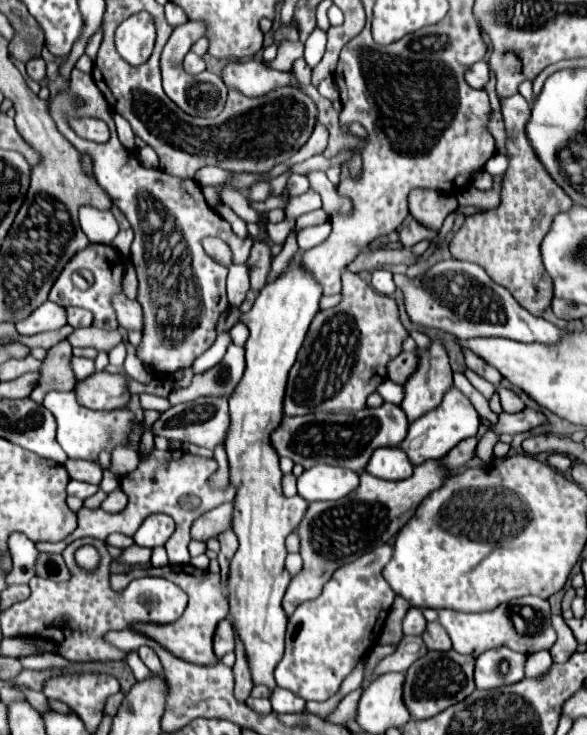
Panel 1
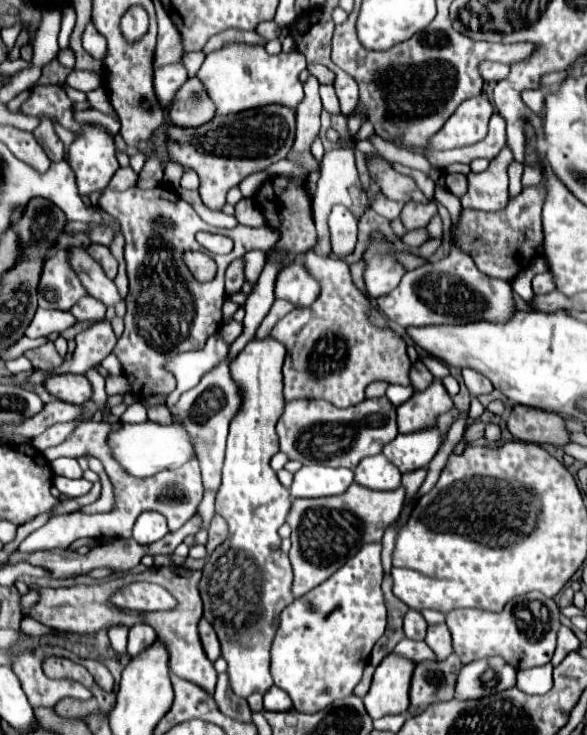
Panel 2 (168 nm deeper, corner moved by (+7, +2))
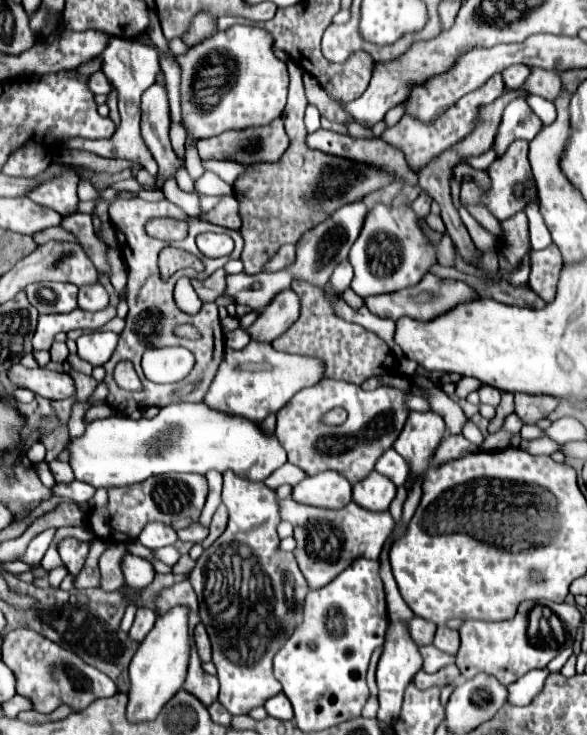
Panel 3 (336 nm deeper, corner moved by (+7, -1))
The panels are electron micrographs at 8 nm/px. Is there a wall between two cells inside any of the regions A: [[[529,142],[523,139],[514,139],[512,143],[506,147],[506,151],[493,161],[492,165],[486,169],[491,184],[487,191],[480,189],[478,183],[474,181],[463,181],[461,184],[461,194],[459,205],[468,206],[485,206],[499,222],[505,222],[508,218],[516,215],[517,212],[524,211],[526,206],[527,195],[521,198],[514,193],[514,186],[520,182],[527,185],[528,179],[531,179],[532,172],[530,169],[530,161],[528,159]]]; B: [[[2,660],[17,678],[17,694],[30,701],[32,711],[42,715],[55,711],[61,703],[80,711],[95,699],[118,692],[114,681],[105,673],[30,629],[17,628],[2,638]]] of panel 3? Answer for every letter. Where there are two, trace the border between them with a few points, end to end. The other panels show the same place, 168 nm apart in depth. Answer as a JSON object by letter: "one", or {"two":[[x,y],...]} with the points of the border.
{"A":"one","B":"one"}

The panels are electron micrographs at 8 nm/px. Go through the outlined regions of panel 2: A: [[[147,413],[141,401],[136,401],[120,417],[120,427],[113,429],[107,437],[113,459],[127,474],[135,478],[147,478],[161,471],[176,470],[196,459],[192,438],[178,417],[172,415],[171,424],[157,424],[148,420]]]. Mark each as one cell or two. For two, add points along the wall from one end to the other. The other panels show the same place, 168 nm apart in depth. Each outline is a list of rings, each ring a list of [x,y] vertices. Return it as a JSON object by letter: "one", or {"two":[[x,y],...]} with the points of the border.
{"A":{"two":[[147,420],[136,423],[120,423]]}}

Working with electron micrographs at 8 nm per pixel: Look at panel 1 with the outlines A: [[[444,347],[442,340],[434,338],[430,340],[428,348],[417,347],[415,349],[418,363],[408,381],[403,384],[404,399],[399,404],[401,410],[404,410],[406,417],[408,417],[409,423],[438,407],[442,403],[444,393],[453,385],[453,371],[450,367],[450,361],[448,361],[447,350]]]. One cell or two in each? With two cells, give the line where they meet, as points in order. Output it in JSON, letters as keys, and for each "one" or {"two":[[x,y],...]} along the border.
{"A":"one"}

